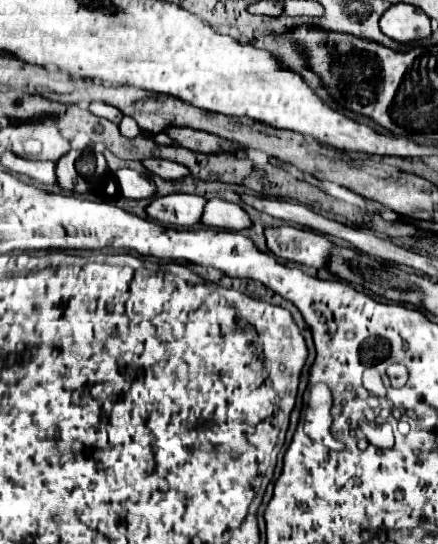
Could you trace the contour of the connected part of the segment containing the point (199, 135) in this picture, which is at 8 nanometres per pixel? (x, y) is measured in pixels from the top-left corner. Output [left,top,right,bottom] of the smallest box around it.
[163,127,223,153]

